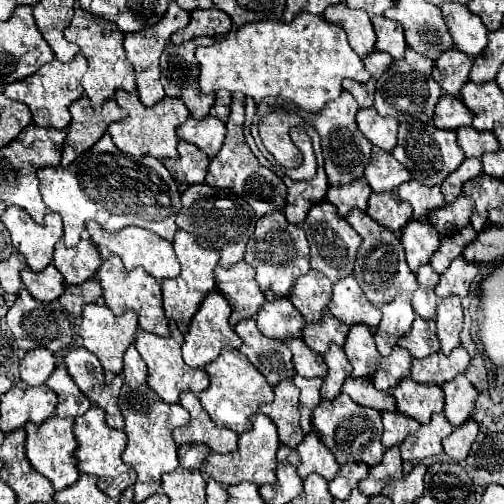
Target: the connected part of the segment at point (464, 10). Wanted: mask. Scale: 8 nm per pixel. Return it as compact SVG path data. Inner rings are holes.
M444 3L440 9L452 35L454 47L470 57L478 57L488 43L488 29L480 17L470 13L468 7L460 3Z

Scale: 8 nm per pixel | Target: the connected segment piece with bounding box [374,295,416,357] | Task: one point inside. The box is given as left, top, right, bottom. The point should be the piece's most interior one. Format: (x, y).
(397, 317)

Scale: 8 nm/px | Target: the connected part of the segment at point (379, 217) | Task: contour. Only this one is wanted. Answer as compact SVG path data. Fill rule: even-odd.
M384 191L384 193L372 193L372 199L368 199L368 211L366 211L376 223L382 227L388 227L392 231L400 231L412 217L412 209L408 203L404 203L396 191Z

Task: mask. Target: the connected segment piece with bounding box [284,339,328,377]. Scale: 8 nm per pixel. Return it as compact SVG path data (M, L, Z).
M286 339L284 341L292 351L292 363L294 371L300 377L324 377L326 375L326 363L322 355L316 355L302 339Z

